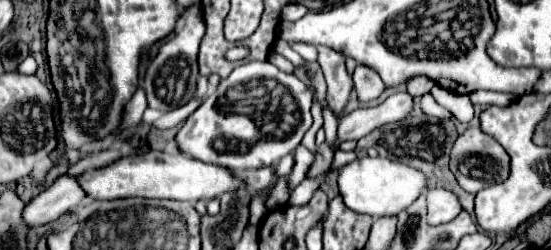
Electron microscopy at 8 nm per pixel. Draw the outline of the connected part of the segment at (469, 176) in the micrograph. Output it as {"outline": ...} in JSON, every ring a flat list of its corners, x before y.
{"outline":[[478,126,466,128,454,142,454,148,450,152,450,170,456,176,458,184,466,192,480,192,482,188,488,188,492,184,500,184,508,178,510,172,510,156,506,150,490,136,486,136]]}

